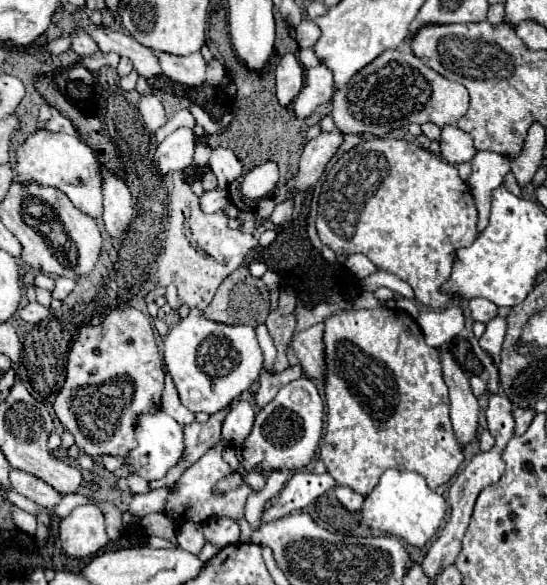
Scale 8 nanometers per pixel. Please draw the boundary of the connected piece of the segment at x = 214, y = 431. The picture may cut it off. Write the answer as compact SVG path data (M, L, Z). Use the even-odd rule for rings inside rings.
M228 408L212 414L210 420L204 422L204 424L192 422L192 424L184 426L184 444L186 444L184 452L186 452L186 458L180 458L180 462L162 480L150 482L150 488L176 484L176 480L182 476L182 472L188 466L192 466L196 460L200 460L202 454L206 454L206 450L216 446L220 442L220 428L222 428L222 420L226 418L226 414L228 414Z

